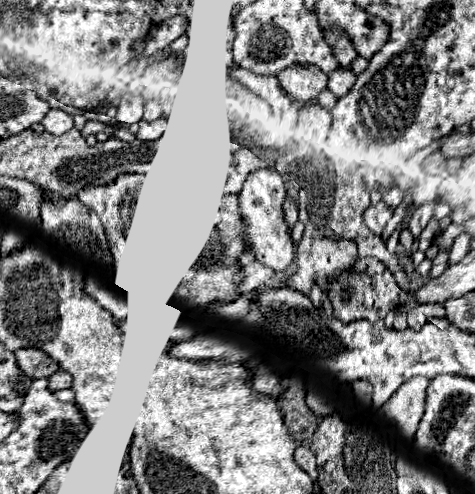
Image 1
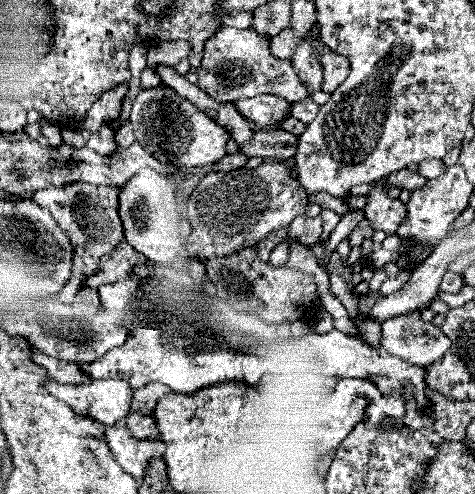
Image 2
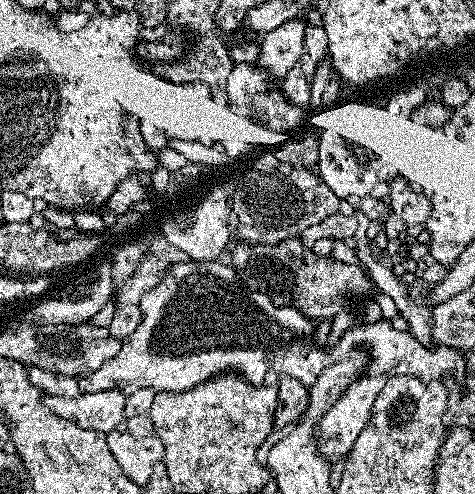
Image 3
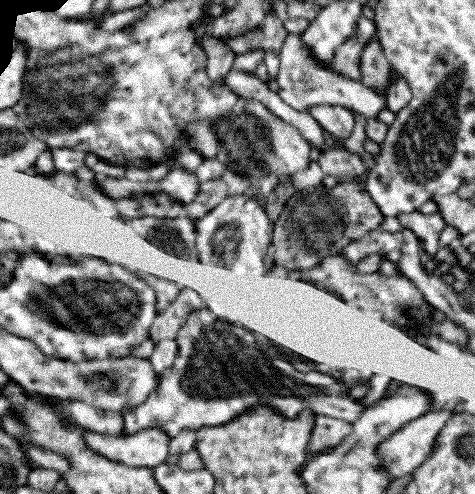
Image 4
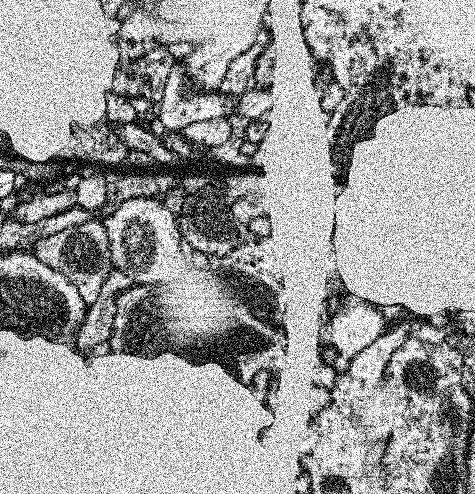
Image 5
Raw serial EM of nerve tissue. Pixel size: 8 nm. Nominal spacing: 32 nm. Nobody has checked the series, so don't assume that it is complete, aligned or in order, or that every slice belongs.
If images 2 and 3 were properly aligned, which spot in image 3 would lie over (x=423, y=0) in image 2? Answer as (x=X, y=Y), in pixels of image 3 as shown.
(x=424, y=6)

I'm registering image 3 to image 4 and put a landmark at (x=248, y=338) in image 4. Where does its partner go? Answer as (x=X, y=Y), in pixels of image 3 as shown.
(x=229, y=273)

